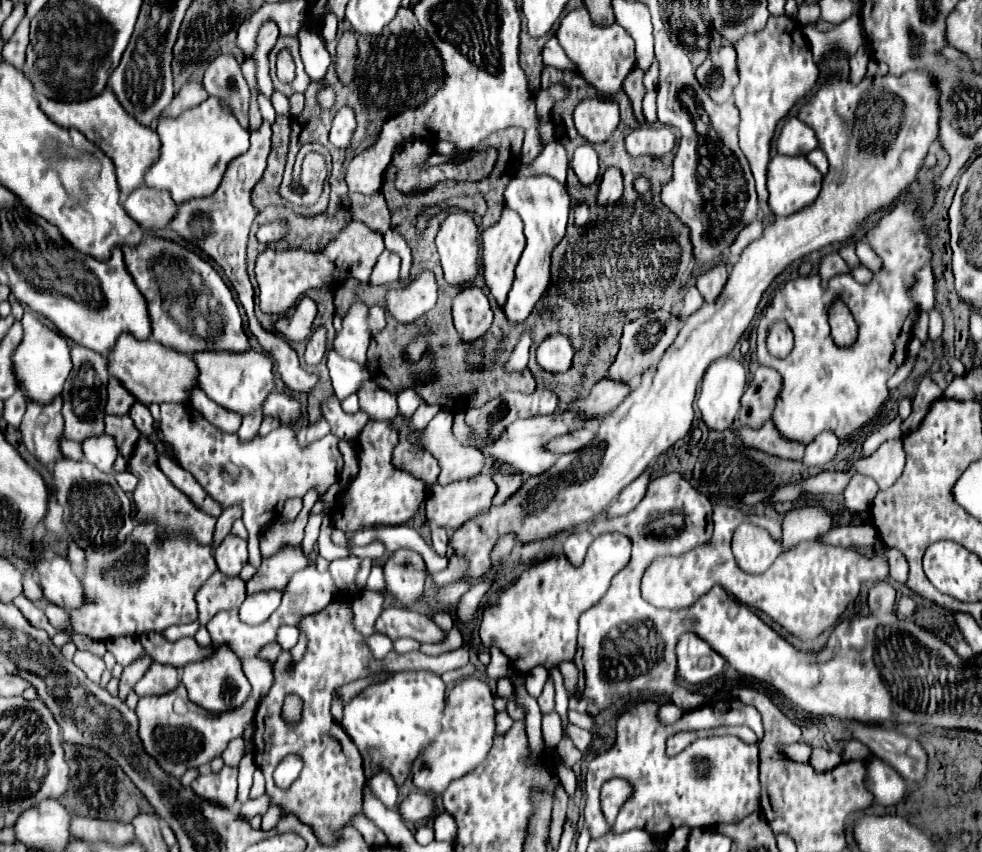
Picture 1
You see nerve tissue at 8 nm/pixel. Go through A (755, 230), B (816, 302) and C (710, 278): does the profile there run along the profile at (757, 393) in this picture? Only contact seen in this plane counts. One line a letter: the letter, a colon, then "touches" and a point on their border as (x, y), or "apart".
A: apart
B: touches (780, 387)
C: apart

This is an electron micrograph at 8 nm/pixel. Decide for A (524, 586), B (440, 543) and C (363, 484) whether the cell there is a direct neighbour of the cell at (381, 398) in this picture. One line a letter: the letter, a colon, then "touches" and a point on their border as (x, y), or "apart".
A: apart
B: apart
C: touches (377, 419)

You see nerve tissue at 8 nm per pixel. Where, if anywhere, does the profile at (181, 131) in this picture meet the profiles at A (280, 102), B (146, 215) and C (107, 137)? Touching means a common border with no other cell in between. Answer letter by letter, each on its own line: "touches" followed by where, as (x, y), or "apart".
A: apart
B: touches (162, 190)
C: touches (157, 156)

